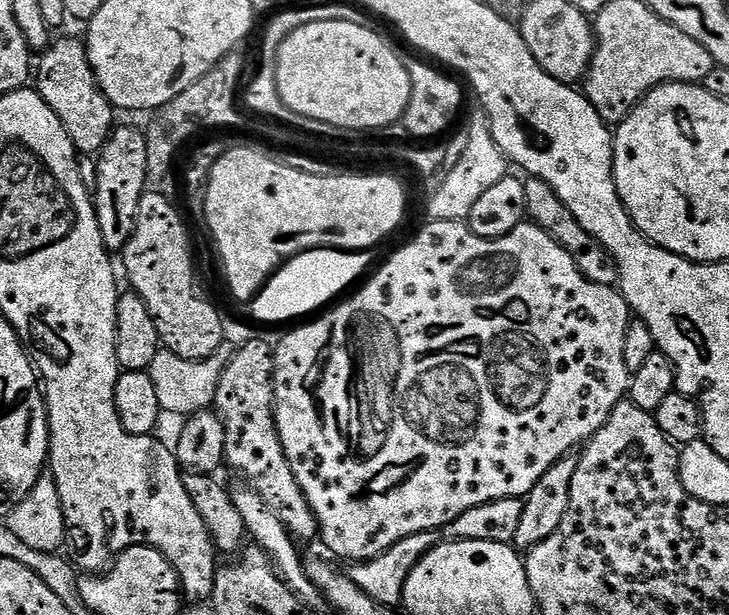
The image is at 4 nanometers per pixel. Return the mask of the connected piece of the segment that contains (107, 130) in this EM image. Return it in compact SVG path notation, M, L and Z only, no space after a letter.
M83 39L49 43L34 68L34 88L58 114L70 142L80 154L99 154L114 131L113 106L98 86L98 78L88 61L88 45Z

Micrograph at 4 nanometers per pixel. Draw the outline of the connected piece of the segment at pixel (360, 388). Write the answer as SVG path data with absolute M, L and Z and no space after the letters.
M428 220L425 228L413 238L409 244L404 244L389 260L385 259L380 265L378 274L370 278L370 282L358 294L354 294L347 302L340 304L332 311L324 313L323 316L313 319L311 322L305 322L299 326L293 327L277 343L274 348L274 398L276 399L276 429L278 438L282 442L282 450L290 464L290 470L294 472L294 478L306 496L306 502L310 502L310 510L314 510L316 521L320 524L318 533L319 539L324 539L324 544L336 556L341 556L347 562L359 562L369 560L402 542L410 534L419 532L434 532L443 530L447 524L454 522L458 514L466 514L474 506L482 506L486 502L495 500L505 500L506 498L523 498L528 495L534 486L538 486L538 478L546 474L563 456L575 453L581 446L587 445L602 426L610 418L614 406L618 406L628 394L628 385L630 383L630 373L625 361L625 341L628 324L630 321L630 309L628 303L624 301L624 295L619 287L610 284L592 284L582 274L582 270L576 265L576 259L565 250L563 244L559 244L553 236L550 235L539 224L525 222L519 224L510 234L506 234L497 240L487 240L478 238L468 228L467 223L462 220Z

